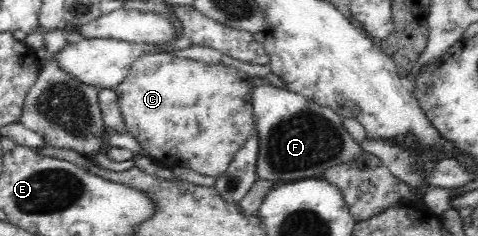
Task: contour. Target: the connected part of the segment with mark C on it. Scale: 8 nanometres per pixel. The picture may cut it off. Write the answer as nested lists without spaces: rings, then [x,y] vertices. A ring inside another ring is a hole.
[[[165,52],[145,54],[137,58],[125,80],[114,91],[125,130],[165,168],[188,167],[200,175],[217,178],[228,170],[229,162],[244,142],[249,140],[253,130],[251,78],[223,63],[203,64]]]

